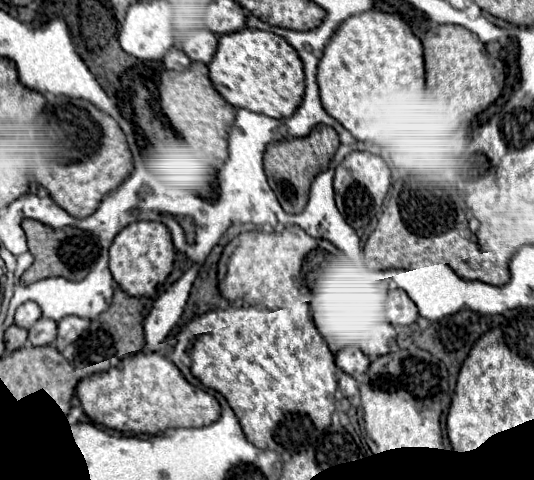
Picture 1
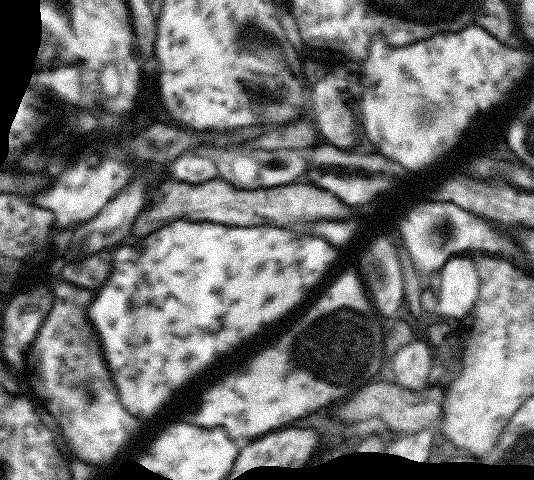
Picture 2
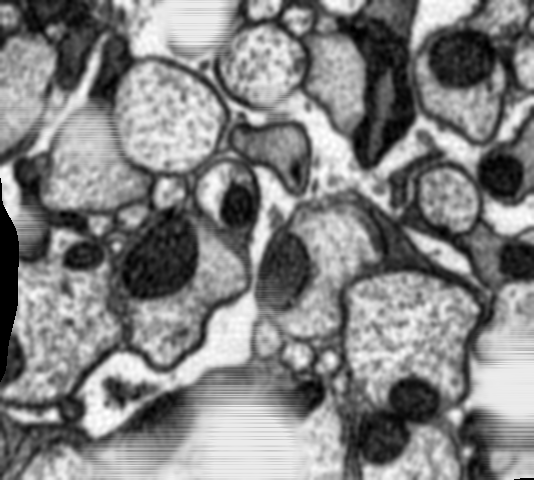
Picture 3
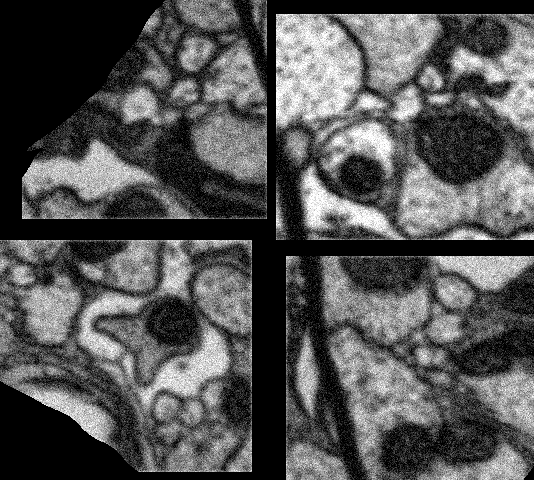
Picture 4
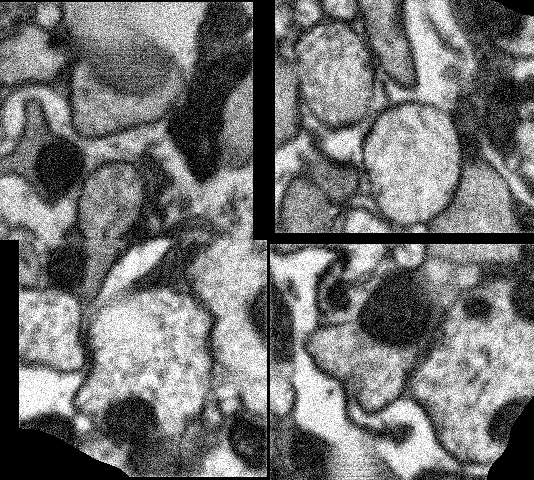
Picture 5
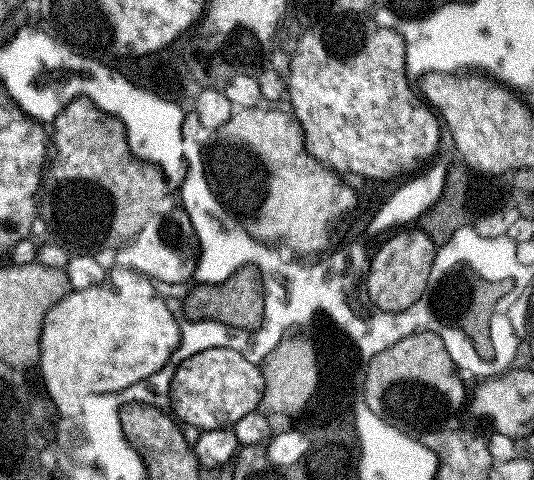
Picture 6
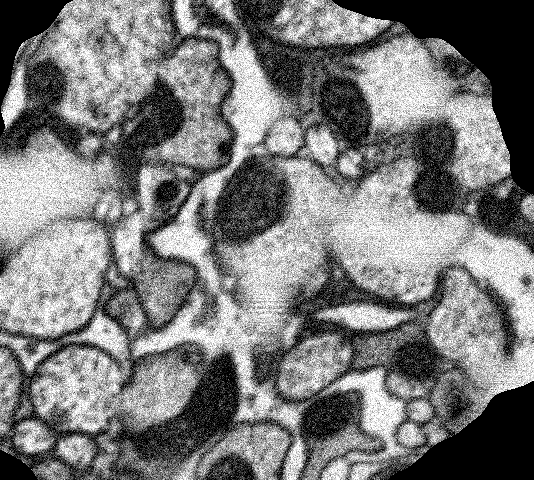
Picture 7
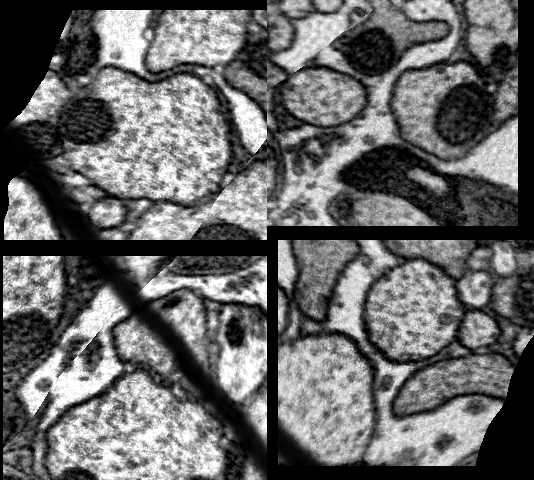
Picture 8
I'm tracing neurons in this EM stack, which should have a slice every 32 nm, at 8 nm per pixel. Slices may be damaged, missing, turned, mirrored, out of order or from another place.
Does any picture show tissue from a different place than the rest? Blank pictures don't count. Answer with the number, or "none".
2

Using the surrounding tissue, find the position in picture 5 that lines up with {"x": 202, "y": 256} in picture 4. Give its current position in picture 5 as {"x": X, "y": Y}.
{"x": 147, "y": 160}

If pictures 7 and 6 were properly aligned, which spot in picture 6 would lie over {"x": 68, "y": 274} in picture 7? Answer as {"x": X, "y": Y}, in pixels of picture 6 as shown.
{"x": 122, "y": 317}

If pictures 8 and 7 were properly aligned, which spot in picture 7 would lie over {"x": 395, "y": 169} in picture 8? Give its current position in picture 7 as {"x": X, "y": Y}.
{"x": 213, "y": 413}

